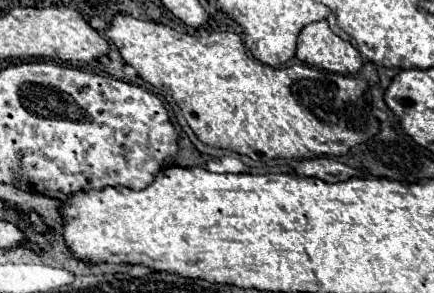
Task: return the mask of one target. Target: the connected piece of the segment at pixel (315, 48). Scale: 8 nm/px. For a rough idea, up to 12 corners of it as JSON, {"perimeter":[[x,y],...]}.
{"perimeter":[[328,21],[300,31],[296,57],[306,65],[354,75],[362,55]]}

